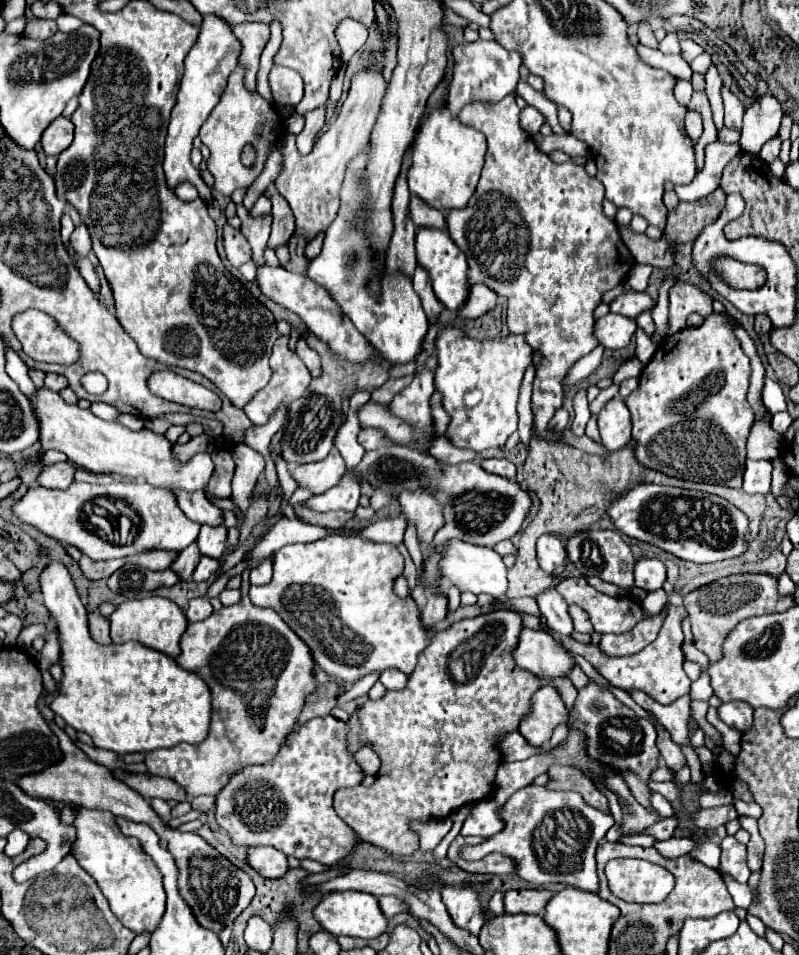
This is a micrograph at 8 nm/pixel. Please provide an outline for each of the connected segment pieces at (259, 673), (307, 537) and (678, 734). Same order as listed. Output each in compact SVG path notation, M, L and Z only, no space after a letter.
M244 587L242 591L244 597L238 605L222 607L220 611L214 611L208 619L190 623L180 641L182 653L176 661L184 665L184 669L196 671L202 679L206 679L212 691L214 713L206 741L202 741L202 745L182 743L176 745L174 749L160 749L146 755L148 773L176 781L186 791L188 797L198 795L216 797L222 785L226 785L226 781L230 779L230 775L238 773L246 765L270 761L278 753L282 741L290 735L300 715L300 709L306 701L306 695L316 689L316 681L312 675L314 661L304 641L278 617L274 609L254 607Z
M282 517L280 521L276 521L276 525L264 535L264 539L248 553L248 557L244 561L240 561L238 565L234 565L232 569L228 569L226 573L222 573L218 577L218 581L208 589L208 597L216 597L220 595L220 591L226 587L228 577L234 577L236 573L242 575L246 569L254 569L258 567L266 557L270 557L274 551L282 549L284 545L290 543L312 543L318 539L324 539L328 535L332 535L334 531L322 529L322 527L314 527L314 525L306 525L298 519L288 519Z
M632 691L632 699L644 707L646 711L650 711L660 725L670 733L672 741L676 745L690 745L690 731L688 731L688 717L690 717L690 693L682 695L678 701L670 703L670 705L660 705L654 699L650 699L646 693L642 691Z

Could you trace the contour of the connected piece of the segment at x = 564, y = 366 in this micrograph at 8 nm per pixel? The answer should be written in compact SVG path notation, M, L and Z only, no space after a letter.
M514 95L504 97L498 105L482 109L482 105L466 105L460 113L460 121L486 135L488 153L478 181L478 189L466 209L454 209L446 217L448 233L452 241L464 251L470 271L470 283L480 279L490 285L498 295L508 299L508 329L514 335L524 335L526 343L540 355L536 367L534 391L532 391L532 411L534 411L534 431L544 441L560 441L570 447L582 449L594 455L606 455L606 451L594 443L590 437L576 437L572 431L554 433L550 429L554 412L562 406L564 399L564 379L572 365L598 347L598 339L592 333L594 309L602 303L602 295L622 283L634 265L632 253L622 245L618 237L616 223L602 213L604 185L590 177L584 165L554 163L546 153L542 153L532 137L518 123L520 107Z

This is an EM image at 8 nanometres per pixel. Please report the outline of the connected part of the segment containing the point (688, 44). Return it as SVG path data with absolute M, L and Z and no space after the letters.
M682 39L682 41L680 41L680 47L682 47L682 53L680 53L680 55L682 55L688 63L704 51L704 49L702 49L698 43L694 43L692 39Z

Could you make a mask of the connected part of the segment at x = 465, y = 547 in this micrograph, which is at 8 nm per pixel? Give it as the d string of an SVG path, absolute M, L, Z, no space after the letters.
M448 541L446 549L444 549L442 577L446 577L450 583L458 585L460 591L472 591L476 595L488 593L494 599L500 599L506 595L506 589L508 589L506 573L508 573L508 569L506 569L502 557L490 547L472 545L472 543L464 543L464 541Z

